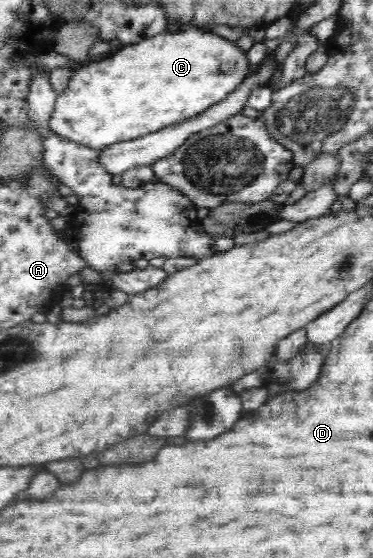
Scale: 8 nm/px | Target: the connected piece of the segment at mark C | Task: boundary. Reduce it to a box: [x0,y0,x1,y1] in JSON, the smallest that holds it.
[48,26,253,150]

